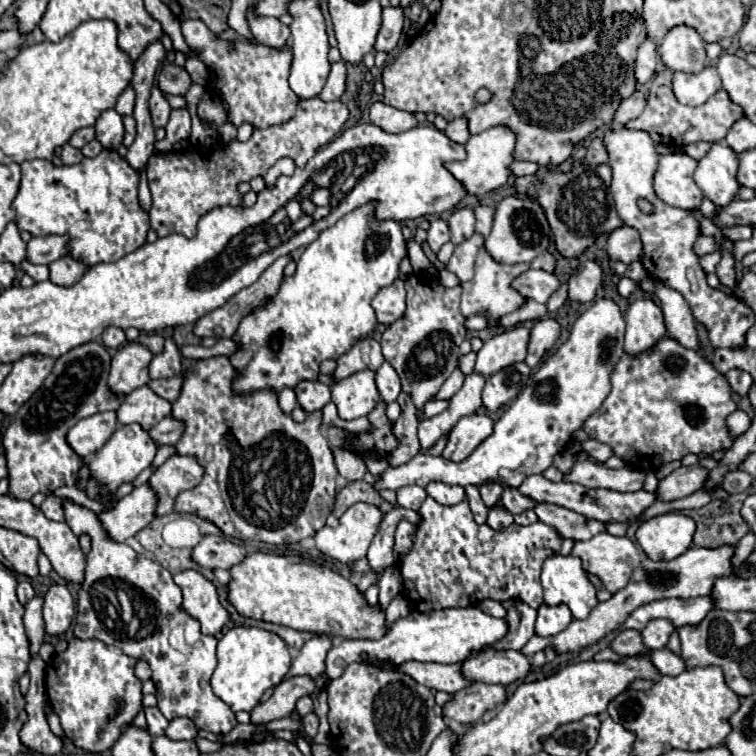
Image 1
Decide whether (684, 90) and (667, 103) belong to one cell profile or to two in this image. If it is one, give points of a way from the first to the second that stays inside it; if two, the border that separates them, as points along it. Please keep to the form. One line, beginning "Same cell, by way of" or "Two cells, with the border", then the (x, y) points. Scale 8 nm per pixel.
Two cells, with the border (674, 72), (674, 95), (684, 105), (701, 105), (721, 90)

